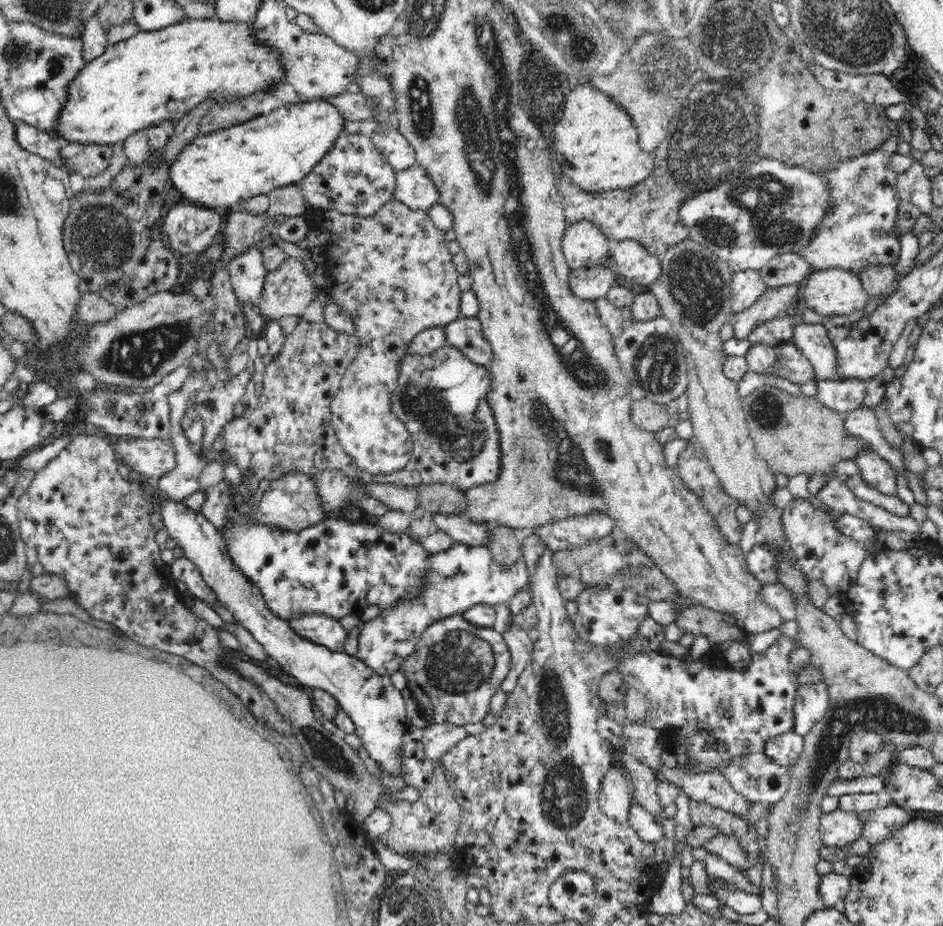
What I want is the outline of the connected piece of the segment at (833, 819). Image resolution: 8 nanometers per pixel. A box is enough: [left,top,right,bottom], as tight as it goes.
[820,809,863,849]

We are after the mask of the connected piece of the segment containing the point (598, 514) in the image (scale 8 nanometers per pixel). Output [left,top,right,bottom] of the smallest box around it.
[534,510,614,550]

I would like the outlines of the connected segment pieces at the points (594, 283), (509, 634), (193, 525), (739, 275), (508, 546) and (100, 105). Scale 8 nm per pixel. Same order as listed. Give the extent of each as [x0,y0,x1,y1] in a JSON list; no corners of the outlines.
[[568,269,620,302],[501,623,534,694],[140,482,408,775],[729,270,768,314],[488,525,523,568],[58,17,288,144]]

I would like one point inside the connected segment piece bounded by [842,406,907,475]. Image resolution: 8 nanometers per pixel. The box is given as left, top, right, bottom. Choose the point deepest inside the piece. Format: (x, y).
(861, 423)

